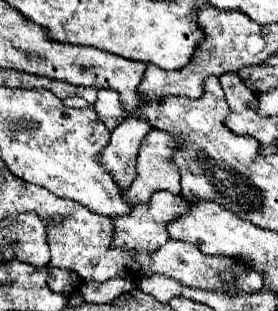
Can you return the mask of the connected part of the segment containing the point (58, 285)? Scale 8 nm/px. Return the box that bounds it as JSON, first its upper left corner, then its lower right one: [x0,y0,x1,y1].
[49,266,81,294]

